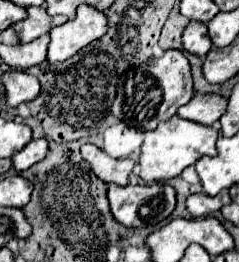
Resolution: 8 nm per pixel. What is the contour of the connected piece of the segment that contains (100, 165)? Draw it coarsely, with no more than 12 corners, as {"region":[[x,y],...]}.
{"region":[[94,144],[82,158],[102,182],[126,186],[134,160],[116,160]]}

